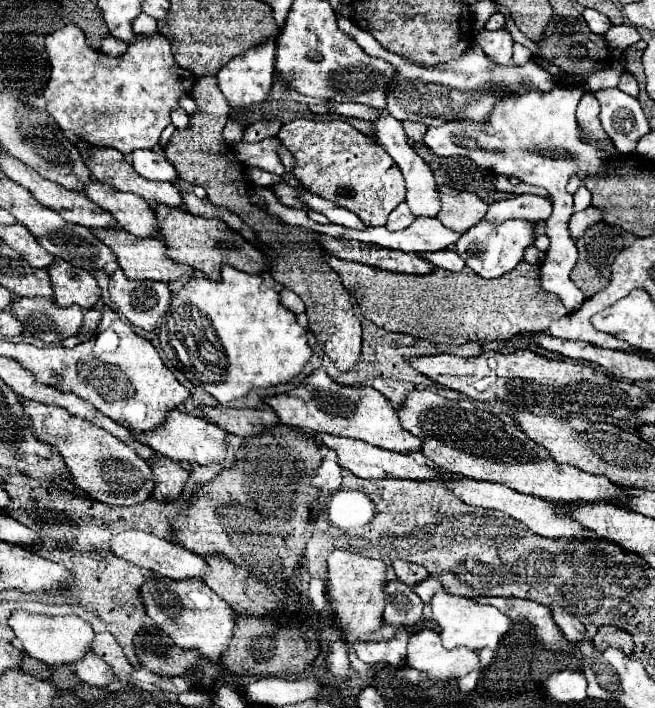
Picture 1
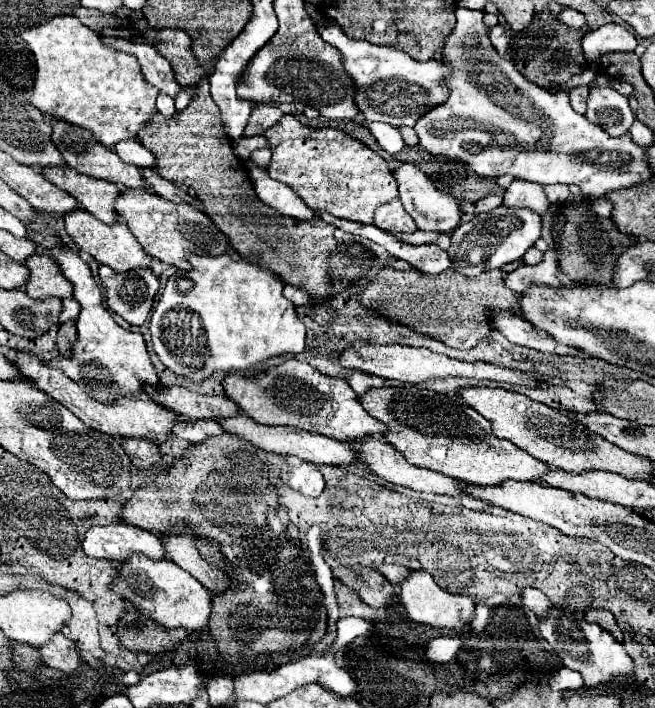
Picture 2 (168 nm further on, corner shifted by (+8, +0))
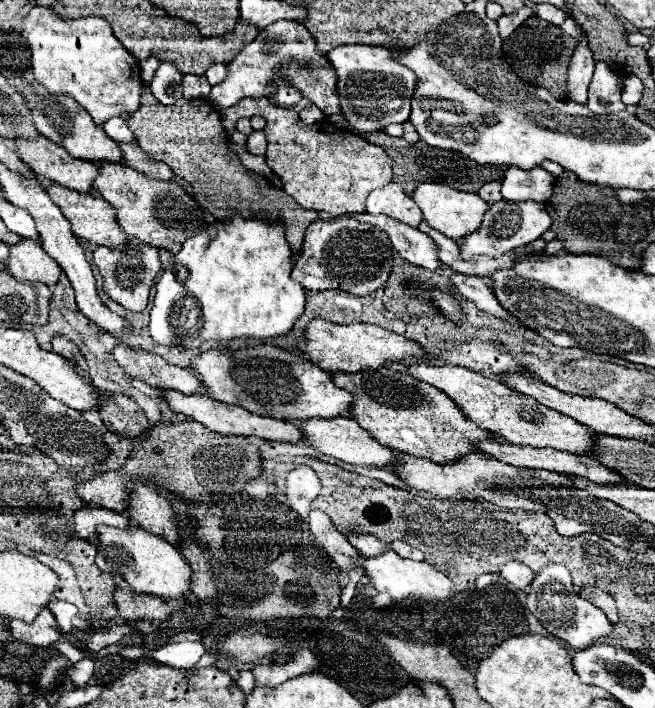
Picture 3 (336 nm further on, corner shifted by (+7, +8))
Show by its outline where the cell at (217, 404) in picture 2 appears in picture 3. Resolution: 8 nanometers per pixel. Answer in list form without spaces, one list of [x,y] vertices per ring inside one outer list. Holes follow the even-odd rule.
[[[118,343],[112,349],[112,355],[130,377],[144,381],[150,387],[176,389],[186,395],[200,393],[202,385],[194,373],[176,365],[168,365],[156,353],[148,353],[146,349],[136,349],[136,347]]]

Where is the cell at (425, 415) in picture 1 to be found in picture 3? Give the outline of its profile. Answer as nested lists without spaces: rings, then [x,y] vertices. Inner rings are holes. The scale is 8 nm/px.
[[[388,367],[358,373],[334,371],[332,381],[336,387],[352,393],[352,417],[358,425],[366,429],[380,445],[394,451],[432,459],[434,463],[452,463],[454,459],[476,451],[476,441],[494,437],[492,433],[476,427],[476,423],[468,421],[458,405],[454,405],[442,391],[428,383],[416,381],[406,371],[394,371]]]

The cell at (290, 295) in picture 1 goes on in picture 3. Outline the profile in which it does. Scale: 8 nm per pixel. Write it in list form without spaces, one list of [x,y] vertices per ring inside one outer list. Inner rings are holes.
[[[342,215],[330,221],[312,221],[306,229],[303,249],[294,265],[292,279],[310,291],[342,289],[352,295],[368,295],[380,289],[394,261],[394,249],[388,235],[380,227],[360,223],[352,215]]]

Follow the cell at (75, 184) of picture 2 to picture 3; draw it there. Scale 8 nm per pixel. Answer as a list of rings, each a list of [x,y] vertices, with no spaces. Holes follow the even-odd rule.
[[[44,135],[36,141],[16,139],[16,151],[36,175],[80,193],[88,193],[94,177],[98,175],[94,163],[72,157],[64,147],[52,143]]]

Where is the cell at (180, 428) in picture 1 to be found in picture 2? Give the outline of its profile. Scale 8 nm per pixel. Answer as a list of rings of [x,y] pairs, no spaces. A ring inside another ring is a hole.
[[[17,353],[15,361],[17,361],[19,371],[25,377],[33,379],[41,391],[45,391],[47,395],[51,395],[53,399],[63,403],[67,409],[71,409],[91,429],[97,429],[97,431],[107,433],[111,437],[121,437],[121,439],[139,437],[139,439],[147,439],[147,441],[151,441],[155,445],[161,445],[161,443],[167,441],[173,427],[179,423],[179,419],[177,419],[177,415],[173,411],[163,409],[159,403],[153,403],[151,399],[141,401],[141,399],[127,399],[125,397],[125,399],[119,399],[117,405],[99,403],[99,401],[91,399],[89,395],[85,395],[85,391],[75,381],[71,381],[67,375],[63,375],[63,371],[43,365],[43,361],[33,353]]]

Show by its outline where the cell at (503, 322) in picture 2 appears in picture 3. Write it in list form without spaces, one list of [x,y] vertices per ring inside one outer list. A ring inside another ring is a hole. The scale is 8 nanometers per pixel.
[[[452,271],[450,275],[450,283],[456,287],[456,291],[474,301],[478,309],[494,315],[494,317],[500,317],[500,319],[510,319],[508,317],[508,311],[504,311],[500,307],[500,303],[496,303],[496,297],[492,295],[492,289],[488,289],[486,281],[478,275],[464,275],[464,273],[456,273]]]

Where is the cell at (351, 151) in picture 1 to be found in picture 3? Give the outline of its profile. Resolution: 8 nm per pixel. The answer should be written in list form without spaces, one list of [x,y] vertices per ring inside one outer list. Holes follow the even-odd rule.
[[[266,97],[242,99],[222,113],[222,123],[228,131],[236,128],[236,121],[248,117],[248,112],[266,119],[268,167],[284,181],[284,191],[294,197],[304,209],[326,211],[330,215],[364,213],[364,203],[370,191],[392,181],[392,159],[378,145],[360,139],[350,131],[336,129],[326,121],[304,125],[294,109],[272,105]]]

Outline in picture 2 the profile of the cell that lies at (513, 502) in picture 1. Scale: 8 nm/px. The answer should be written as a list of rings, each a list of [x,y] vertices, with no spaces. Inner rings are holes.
[[[363,439],[357,441],[359,443],[359,453],[361,453],[361,461],[379,477],[383,477],[389,483],[395,485],[403,485],[415,491],[429,491],[429,493],[443,493],[443,495],[451,495],[451,497],[471,497],[467,495],[467,491],[463,491],[463,487],[467,487],[467,481],[461,479],[449,479],[449,475],[425,469],[425,467],[415,467],[411,463],[407,463],[407,459],[403,459],[403,455],[399,455],[399,451],[395,451],[395,447],[391,447],[391,443],[385,443],[385,439]]]

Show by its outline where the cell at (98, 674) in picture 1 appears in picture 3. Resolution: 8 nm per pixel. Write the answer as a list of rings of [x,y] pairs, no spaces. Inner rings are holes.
[[[44,607],[44,611],[40,611],[32,623],[20,623],[20,619],[4,619],[4,623],[16,639],[28,645],[50,647],[54,641],[62,639],[58,623],[48,607]]]

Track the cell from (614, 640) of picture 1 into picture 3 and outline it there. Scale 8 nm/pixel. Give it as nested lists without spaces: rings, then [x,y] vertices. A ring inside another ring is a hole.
[[[588,585],[588,587],[582,587],[582,589],[580,589],[580,595],[582,595],[584,599],[592,601],[598,609],[602,609],[602,611],[606,613],[606,617],[608,617],[610,623],[616,623],[616,621],[618,621],[618,615],[616,615],[616,603],[614,603],[612,595],[604,593],[602,589],[590,587],[590,585]]]

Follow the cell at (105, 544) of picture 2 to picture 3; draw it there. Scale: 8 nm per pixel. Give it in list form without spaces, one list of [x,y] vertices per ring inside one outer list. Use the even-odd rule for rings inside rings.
[[[82,505],[80,509],[74,511],[74,531],[80,539],[94,539],[96,537],[96,527],[104,523],[104,525],[110,525],[110,527],[128,527],[132,525],[132,521],[124,515],[118,515],[114,511],[108,511],[108,509],[102,509],[102,507],[96,507],[96,505]]]

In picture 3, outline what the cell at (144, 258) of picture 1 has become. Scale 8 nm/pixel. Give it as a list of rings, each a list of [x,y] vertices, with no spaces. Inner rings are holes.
[[[50,183],[46,191],[52,197],[52,201],[60,207],[62,215],[70,221],[76,237],[82,237],[92,245],[104,245],[104,247],[110,247],[110,249],[114,249],[114,247],[118,247],[126,241],[126,235],[116,221],[116,209],[108,201],[100,199],[100,195],[96,195],[96,193],[84,195],[80,191],[72,191],[72,189],[58,185],[58,183]]]

